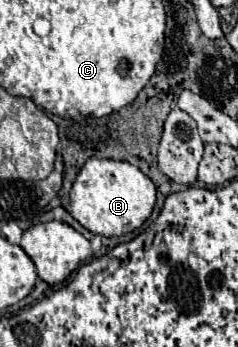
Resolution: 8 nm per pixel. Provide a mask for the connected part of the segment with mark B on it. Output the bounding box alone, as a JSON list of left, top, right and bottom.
[70,159,156,237]

